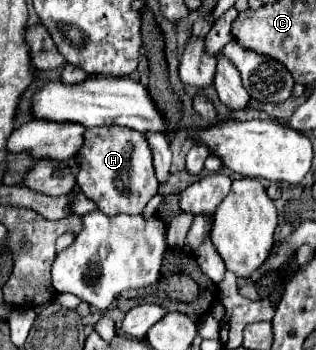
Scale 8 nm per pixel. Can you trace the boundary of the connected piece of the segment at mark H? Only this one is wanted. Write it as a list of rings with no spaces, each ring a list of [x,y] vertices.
[[[118,125],[86,129],[84,143],[76,157],[80,163],[80,171],[76,175],[78,187],[88,199],[96,203],[98,211],[108,217],[120,213],[140,215],[146,203],[158,193],[158,181],[152,167],[152,151],[142,133],[134,133],[132,129],[122,129]]]

